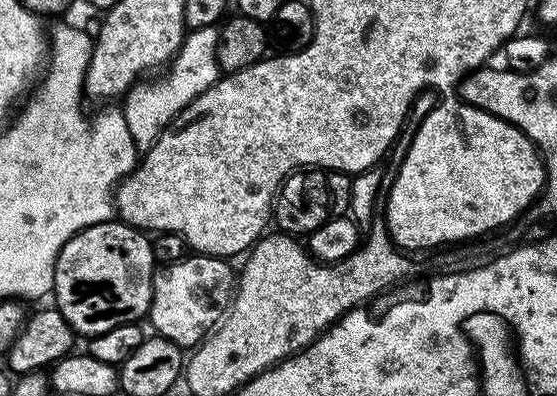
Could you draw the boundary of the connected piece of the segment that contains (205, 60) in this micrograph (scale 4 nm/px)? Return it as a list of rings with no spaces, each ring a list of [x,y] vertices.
[[[213,25],[204,29],[190,30],[166,66],[165,72],[159,75],[164,77],[159,77],[156,81],[140,80],[127,90],[121,101],[123,104],[121,112],[129,127],[129,135],[133,135],[135,148],[140,154],[148,153],[164,129],[174,122],[175,116],[219,80],[221,70],[215,54],[218,38],[218,28]]]

